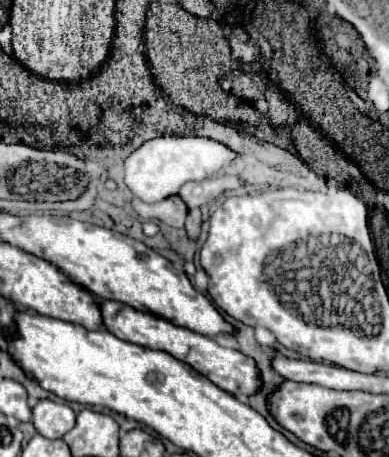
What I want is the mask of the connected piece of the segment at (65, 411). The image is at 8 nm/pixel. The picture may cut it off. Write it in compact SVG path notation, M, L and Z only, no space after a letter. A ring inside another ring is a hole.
M39 400L33 408L33 424L45 438L63 438L75 426L75 412L67 404Z

